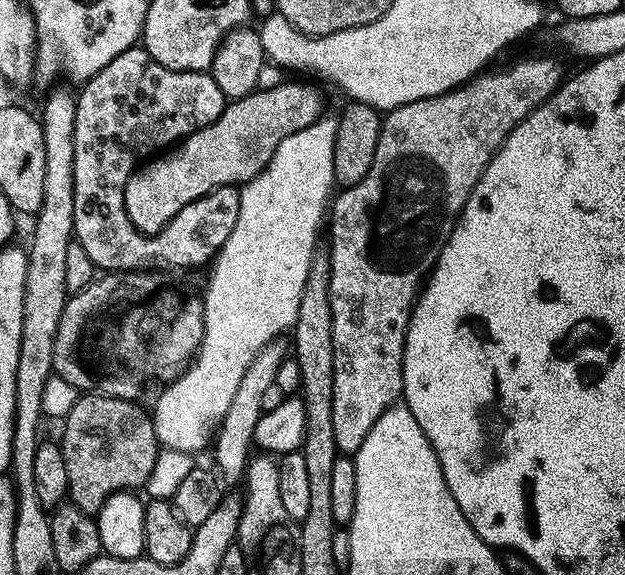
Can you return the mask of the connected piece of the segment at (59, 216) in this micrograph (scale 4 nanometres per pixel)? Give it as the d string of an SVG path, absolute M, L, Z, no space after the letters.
M64 90L54 91L46 100L44 110L40 113L41 128L43 130L43 146L46 150L46 173L43 179L43 202L37 212L32 234L32 242L28 246L27 278L24 283L23 294L23 322L22 336L19 342L18 370L15 372L15 414L13 423L13 453L20 456L22 452L32 452L38 444L36 436L40 424L40 416L44 414L41 406L43 386L53 373L53 340L61 313L68 299L66 286L66 257L75 232L73 230L74 216L74 126L76 118L75 97Z

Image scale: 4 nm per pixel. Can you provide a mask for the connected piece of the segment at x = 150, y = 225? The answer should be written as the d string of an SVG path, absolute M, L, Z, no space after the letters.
M282 82L270 88L261 87L242 99L229 101L223 114L214 123L199 128L179 141L166 153L137 167L124 187L124 205L131 224L141 235L159 235L167 229L167 224L187 205L203 199L228 184L242 186L254 179L269 164L274 150L298 130L316 124L323 117L324 94L320 87L310 82Z

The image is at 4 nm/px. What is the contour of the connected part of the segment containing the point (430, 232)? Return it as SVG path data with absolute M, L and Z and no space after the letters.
M546 56L526 58L500 72L485 74L475 77L457 89L452 89L451 92L431 96L430 99L419 99L418 102L406 103L401 108L391 109L383 117L377 150L374 153L374 162L370 165L369 173L357 185L343 189L340 192L341 196L338 197L339 195L337 195L331 201L330 310L332 311L332 341L334 342L334 371L336 372L334 374L334 402L332 405L334 406L334 438L336 439L336 447L341 453L355 454L362 446L366 434L370 434L374 422L378 422L381 414L401 399L404 390L404 339L408 333L408 323L412 317L412 309L418 299L418 289L421 287L422 281L431 273L436 260L440 257L440 251L444 248L444 243L447 242L449 234L452 233L452 225L460 217L460 209L470 198L474 186L480 180L481 174L484 173L485 167L492 160L494 153L504 144L505 138L538 105L543 104L556 92L564 78L561 66L554 59Z

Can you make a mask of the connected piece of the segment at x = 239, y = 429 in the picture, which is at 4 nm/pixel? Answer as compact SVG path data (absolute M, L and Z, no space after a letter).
M277 338L272 343L267 344L264 349L250 362L246 374L242 374L242 382L238 382L238 390L234 392L234 398L226 414L221 417L219 428L217 429L212 451L214 450L215 467L219 473L227 480L234 480L243 477L250 459L251 446L253 445L253 430L262 415L260 407L262 398L266 390L274 383L277 383L276 374L280 370L280 363L284 360L284 355L289 355L290 348L287 343L283 344L283 339Z

